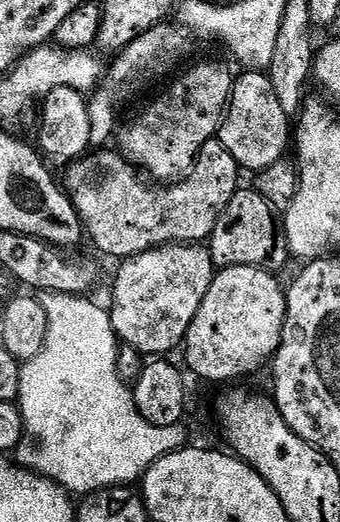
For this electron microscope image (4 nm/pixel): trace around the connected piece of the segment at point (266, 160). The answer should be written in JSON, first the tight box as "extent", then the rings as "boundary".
{"extent":[216,71,292,171],"boundary":[[[246,71],[242,75],[243,77],[239,76],[234,82],[238,87],[238,93],[230,93],[234,97],[234,113],[230,113],[230,121],[226,121],[226,133],[217,133],[216,137],[229,153],[238,153],[238,157],[246,161],[243,170],[263,171],[287,156],[286,148],[289,150],[292,145],[292,118],[280,107],[279,96],[276,95],[276,90],[265,72]]]}

